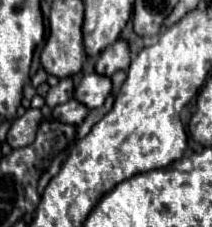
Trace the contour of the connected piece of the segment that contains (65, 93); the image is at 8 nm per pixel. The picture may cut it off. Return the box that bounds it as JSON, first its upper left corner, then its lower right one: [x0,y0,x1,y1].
[46,78,74,108]

